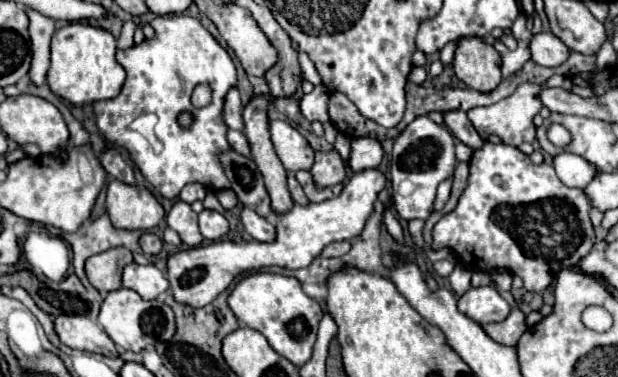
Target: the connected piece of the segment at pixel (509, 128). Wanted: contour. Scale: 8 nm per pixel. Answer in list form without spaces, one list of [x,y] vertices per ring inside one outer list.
[[[554,75],[544,85],[522,83],[520,87],[516,87],[516,91],[510,97],[500,99],[498,103],[488,105],[488,107],[474,107],[474,109],[470,109],[468,111],[468,119],[472,121],[474,129],[478,131],[478,135],[484,141],[490,141],[490,143],[508,143],[508,145],[514,145],[514,147],[518,147],[524,141],[532,143],[536,139],[536,127],[534,127],[532,119],[542,109],[542,103],[540,103],[540,97],[538,97],[538,93],[540,93],[542,87],[572,87],[572,79],[562,77],[562,75]]]

